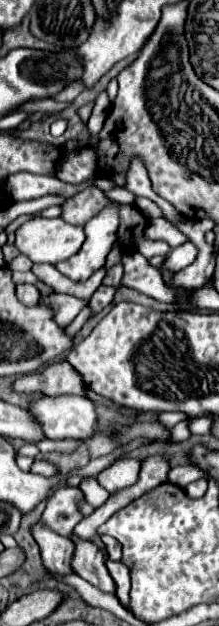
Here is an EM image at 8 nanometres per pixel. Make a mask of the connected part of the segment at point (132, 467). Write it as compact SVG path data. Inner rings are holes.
M119 459L111 467L101 471L97 475L97 481L103 489L107 489L113 495L121 489L135 485L135 481L139 481L139 471L141 463L137 459Z

